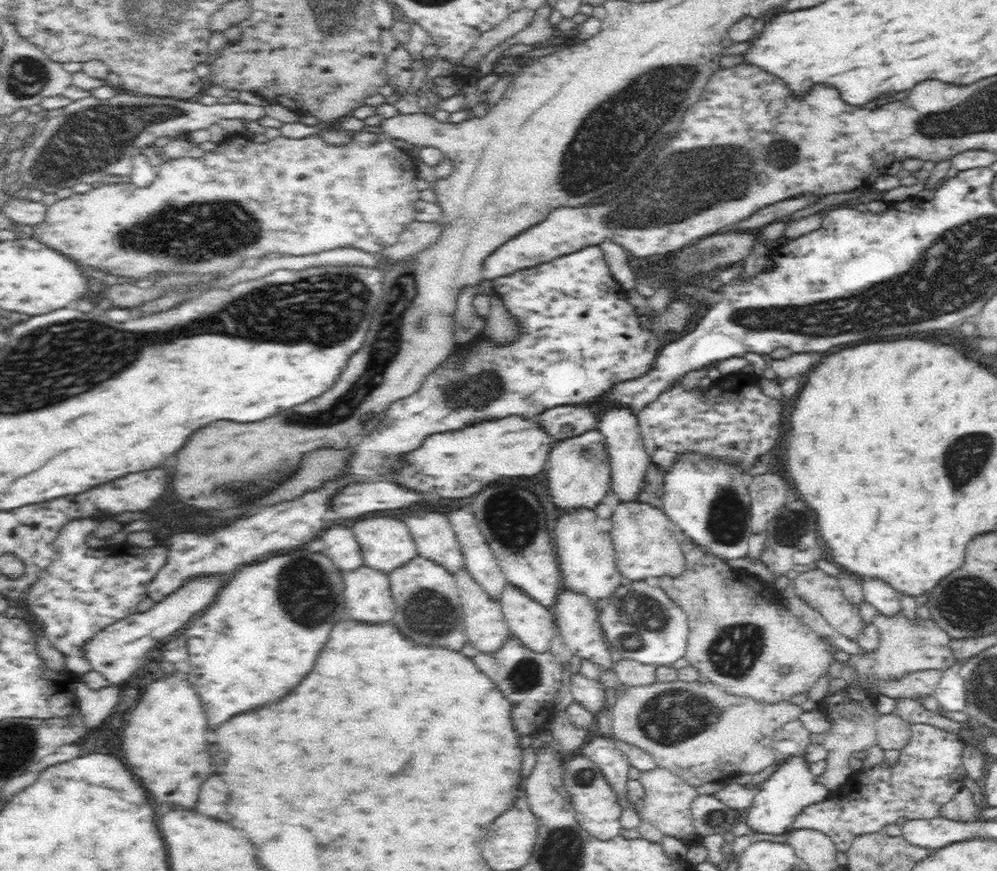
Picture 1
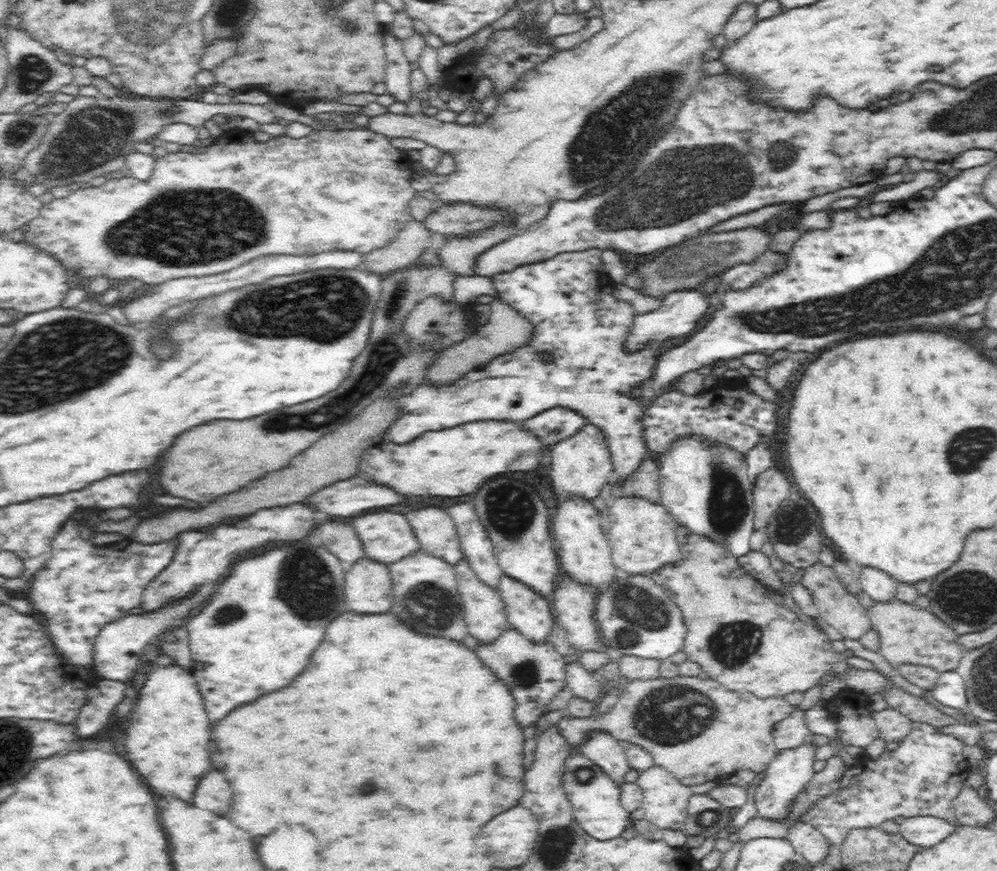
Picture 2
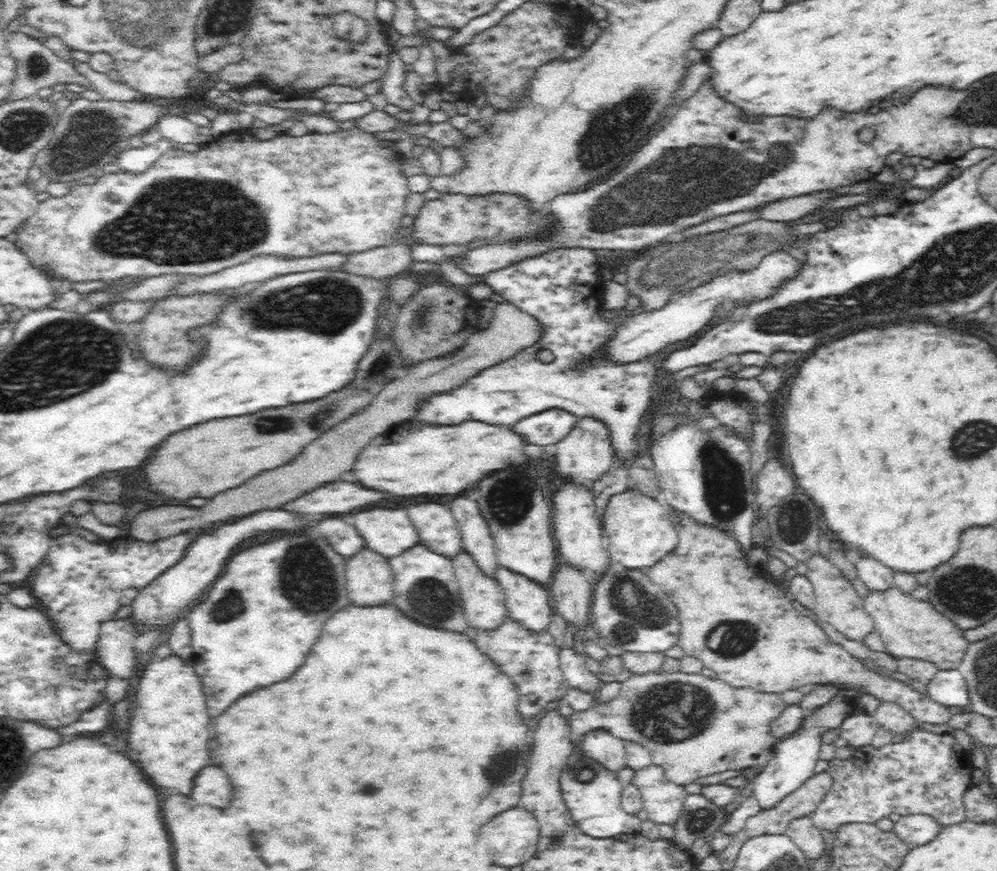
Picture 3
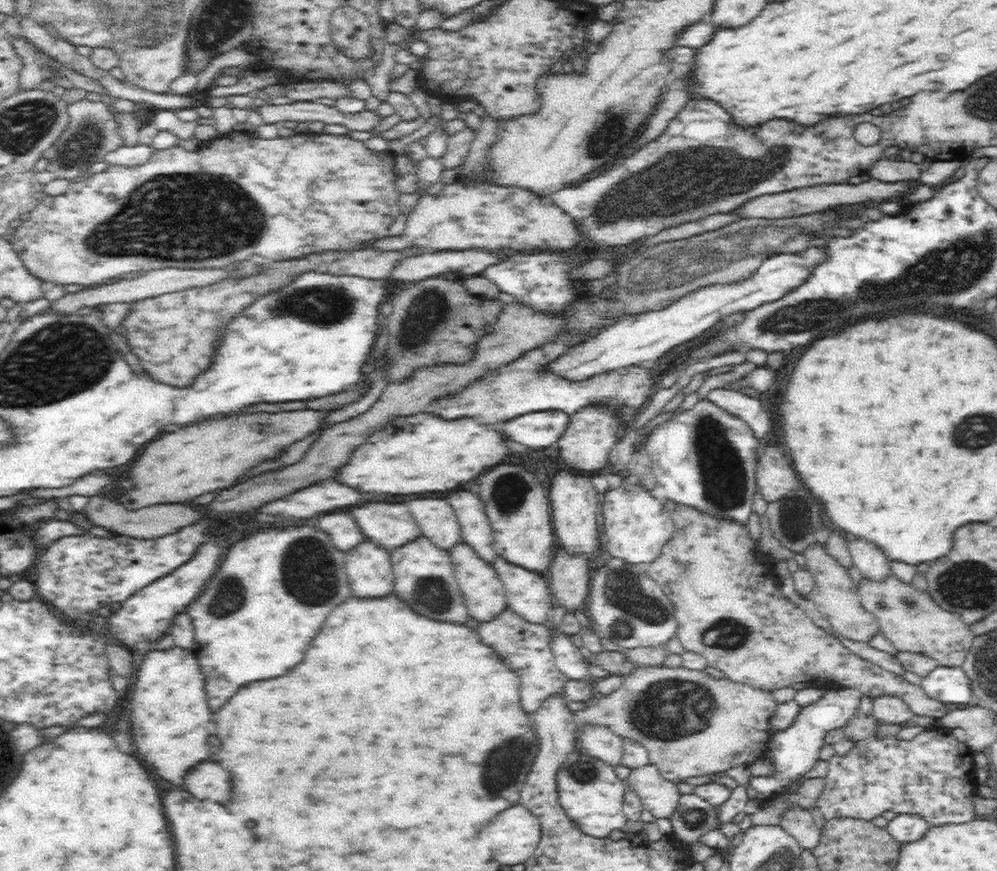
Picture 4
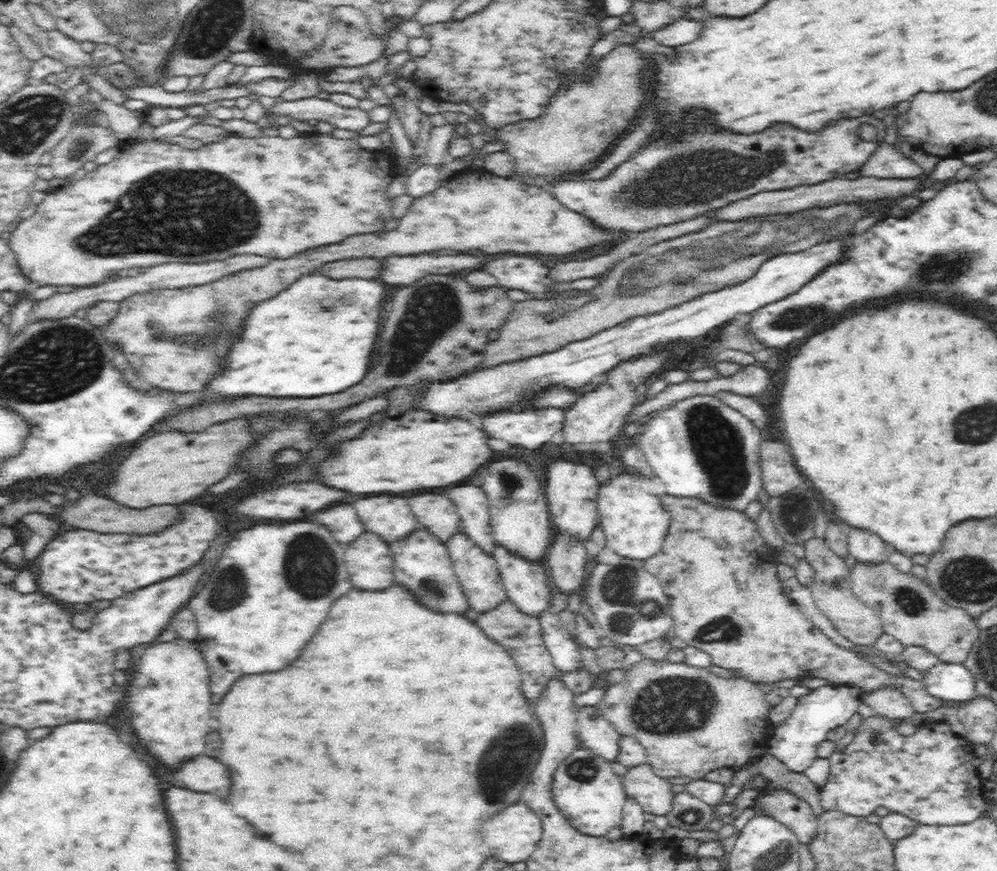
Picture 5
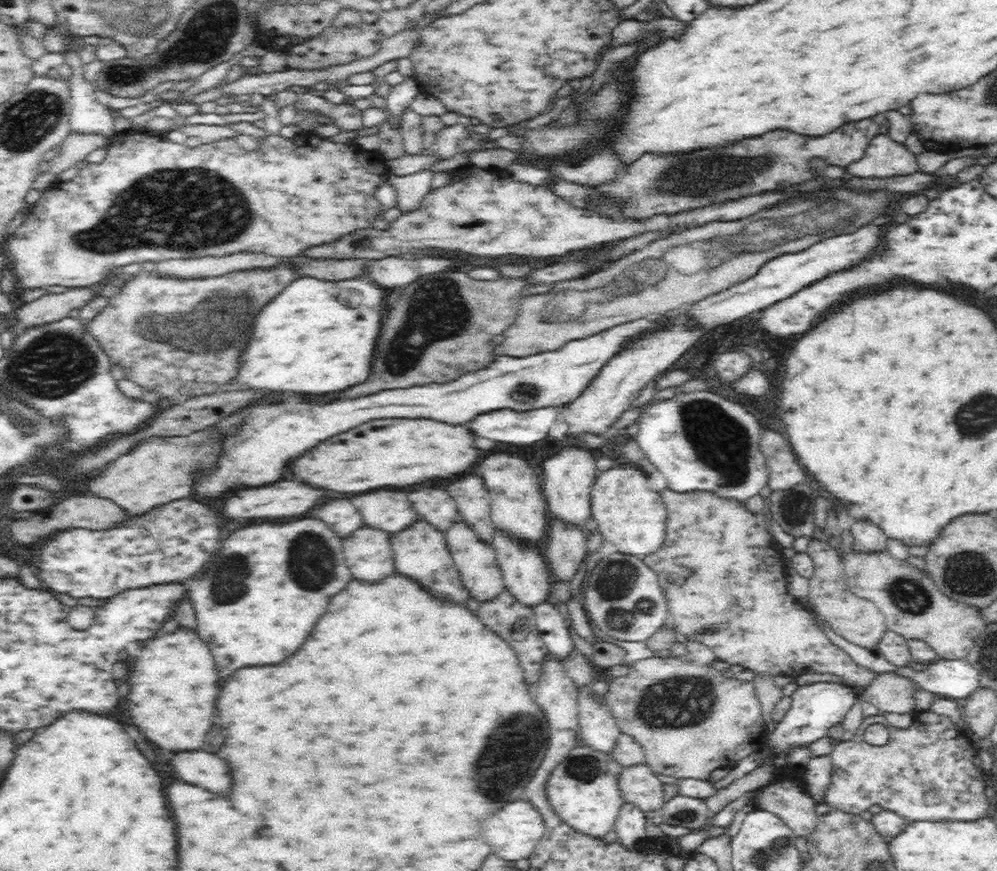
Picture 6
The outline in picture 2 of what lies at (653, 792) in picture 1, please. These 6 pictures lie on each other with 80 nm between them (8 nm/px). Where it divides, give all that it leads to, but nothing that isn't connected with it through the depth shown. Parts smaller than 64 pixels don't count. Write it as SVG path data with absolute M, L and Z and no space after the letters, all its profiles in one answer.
M658 764L648 768L648 770L639 771L636 782L642 787L643 799L640 802L640 807L644 810L645 820L651 822L652 826L657 826L661 832L673 830L684 833L689 800L695 795L692 788L682 784L663 765Z

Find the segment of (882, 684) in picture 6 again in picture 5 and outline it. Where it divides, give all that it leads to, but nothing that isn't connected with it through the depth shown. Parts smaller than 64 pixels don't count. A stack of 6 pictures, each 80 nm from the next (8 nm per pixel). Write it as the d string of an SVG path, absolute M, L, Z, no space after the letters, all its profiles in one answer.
M880 689L864 693L863 702L870 705L876 717L893 720L910 719L915 713L910 701L899 690Z

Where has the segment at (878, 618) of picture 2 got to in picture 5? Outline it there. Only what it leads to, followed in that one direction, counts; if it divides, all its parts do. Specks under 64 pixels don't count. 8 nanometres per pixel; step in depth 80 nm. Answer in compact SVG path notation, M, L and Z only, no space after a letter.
M856 562L851 570L853 593L879 616L884 634L894 637L904 648L923 648L941 662L960 664L968 658L980 632L975 627L975 619L962 609L946 606L928 590L926 579L916 580L916 576L899 571L890 562L878 566Z

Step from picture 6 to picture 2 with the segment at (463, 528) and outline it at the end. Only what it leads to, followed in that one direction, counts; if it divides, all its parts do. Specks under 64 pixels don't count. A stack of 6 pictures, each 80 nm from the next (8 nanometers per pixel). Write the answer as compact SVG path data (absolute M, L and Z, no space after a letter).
M464 559L455 566L455 577L458 584L457 593L460 595L461 609L464 610L464 620L469 634L478 645L494 644L506 630L511 628L505 615L501 596L497 590L492 590L480 582Z

